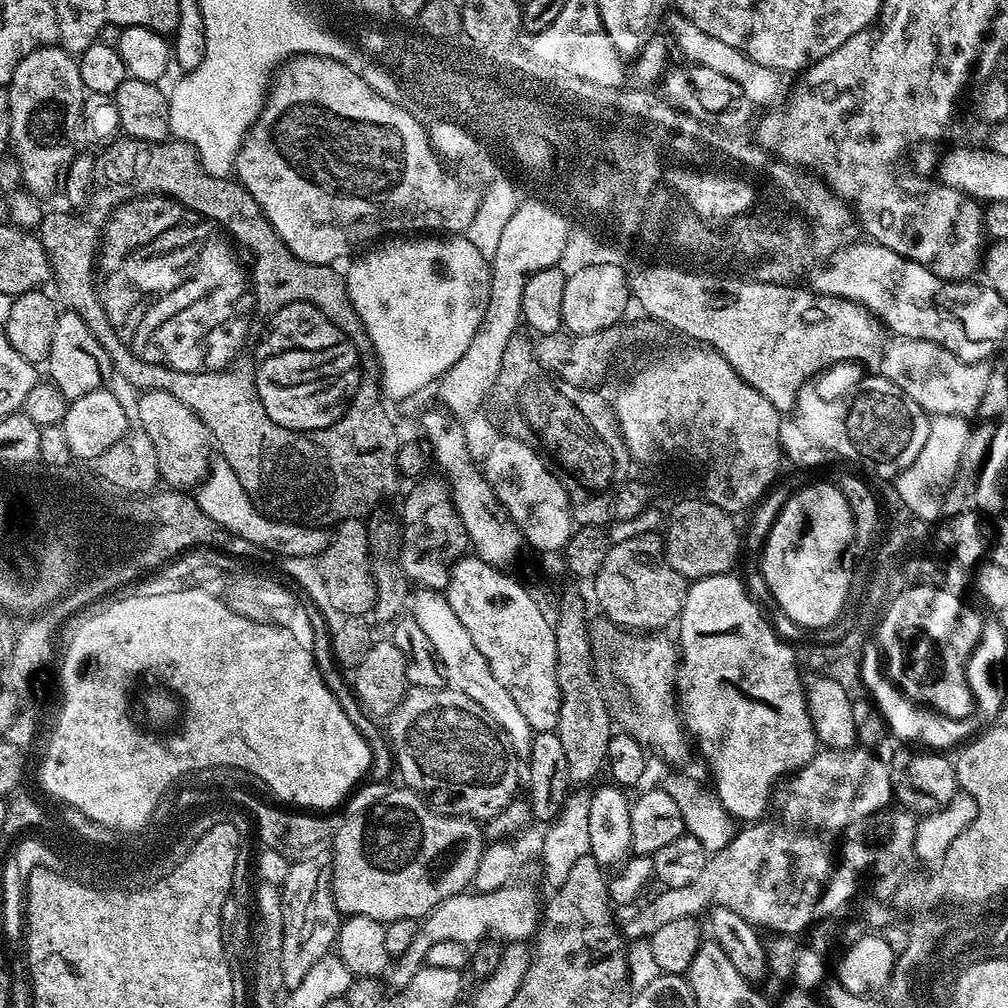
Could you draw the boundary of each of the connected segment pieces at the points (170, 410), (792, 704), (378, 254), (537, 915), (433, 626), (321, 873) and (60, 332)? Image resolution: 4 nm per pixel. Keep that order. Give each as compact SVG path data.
M145 389L138 400L137 425L154 445L161 481L174 490L197 487L210 467L210 458L206 456L207 428L203 422L166 390Z
M725 574L723 576L707 576L701 580L689 583L688 593L684 599L684 605L680 611L678 627L680 627L680 640L678 639L678 688L684 691L684 698L679 701L678 708L682 713L682 724L689 737L696 736L700 743L700 752L712 771L711 783L714 785L716 797L722 802L722 806L737 821L756 822L768 808L768 799L772 796L772 787L779 785L785 778L791 777L793 772L806 766L818 751L816 731L812 725L812 719L808 713L808 703L804 697L805 681L800 680L800 668L796 665L796 652L791 643L781 639L770 623L769 617L760 613L761 607L749 596L745 588L745 581L736 574Z
M424 234L419 238L388 238L372 247L367 249L369 252L365 256L357 255L351 261L353 264L348 268L348 297L346 300L347 303L354 306L358 318L362 318L362 326L376 351L376 358L380 362L382 373L383 395L389 401L391 401L390 399L404 400L407 396L422 391L427 384L435 385L440 377L450 370L450 366L454 366L454 362L458 362L458 358L462 358L462 354L466 354L466 346L470 346L470 342L474 339L474 333L478 330L478 325L482 323L482 314L486 314L486 302L490 302L492 269L490 261L478 252L477 246L468 241L464 234Z
M509 882L503 888L489 892L465 890L434 906L434 910L417 923L414 942L410 942L402 955L395 957L386 976L387 983L392 983L392 988L396 990L404 988L406 982L410 982L410 978L414 978L414 974L418 974L418 970L425 967L424 959L430 946L438 942L458 942L473 946L472 944L480 944L483 940L527 941L540 926L542 900L536 897L534 889L516 883Z
M431 590L417 591L410 600L410 616L418 622L418 626L422 626L426 638L430 638L430 646L434 646L447 687L466 694L466 698L472 699L473 702L478 702L478 706L482 706L482 710L486 710L486 714L494 718L494 722L506 734L506 738L510 738L510 746L517 760L527 762L534 735L530 722L526 722L526 717L522 715L522 710L518 710L514 698L510 698L510 690L506 690L506 686L502 686L502 682L494 678L494 670L490 670L490 662L482 658L482 650L474 646L466 626L458 622L458 614L450 610L447 595L444 592Z
M328 850L320 851L293 859L288 865L286 882L280 888L284 923L280 951L282 982L288 990L296 988L298 982L306 978L307 972L318 963L318 958L333 951L336 935L340 933L342 914L336 909L332 893L332 854Z
M64 310L57 315L54 326L54 342L50 342L50 354L46 361L47 379L69 402L82 398L91 392L99 392L107 385L112 372L112 360L102 350L102 342L90 332L90 326L78 313Z

